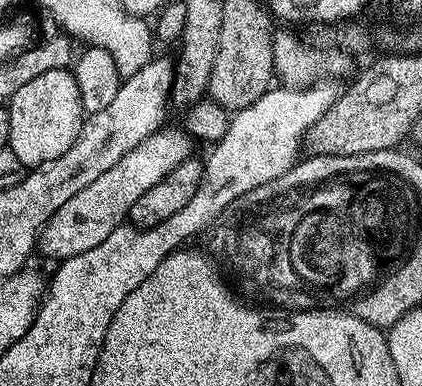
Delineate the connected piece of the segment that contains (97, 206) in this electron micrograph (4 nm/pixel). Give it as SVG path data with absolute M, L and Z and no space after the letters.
M163 129L140 141L140 145L126 153L116 165L112 165L108 173L96 177L88 189L80 189L72 201L60 207L43 229L37 250L43 251L53 261L61 261L88 253L88 249L96 249L100 241L107 239L108 233L127 222L132 205L136 205L136 201L140 201L140 197L144 197L152 185L164 181L181 163L191 158L190 146L192 140L182 129Z

